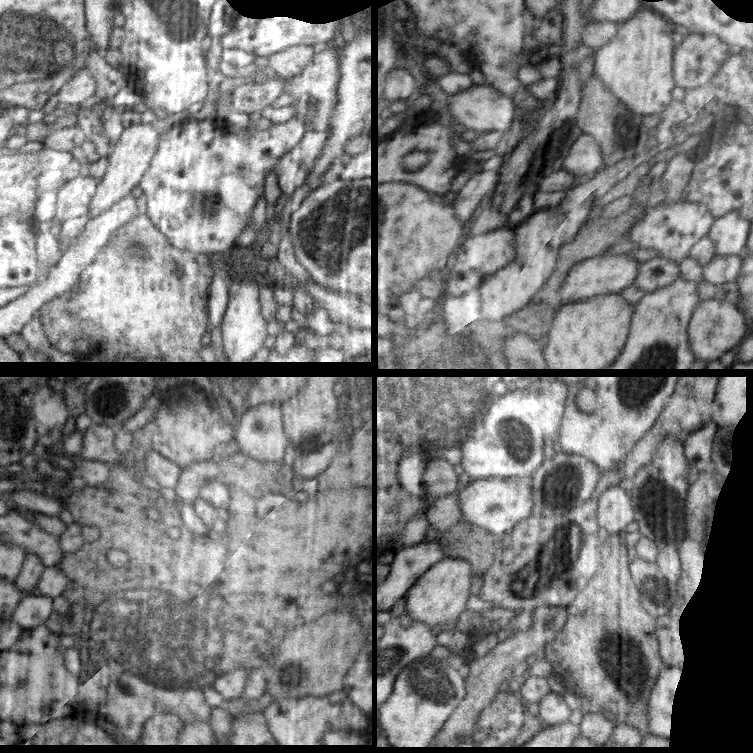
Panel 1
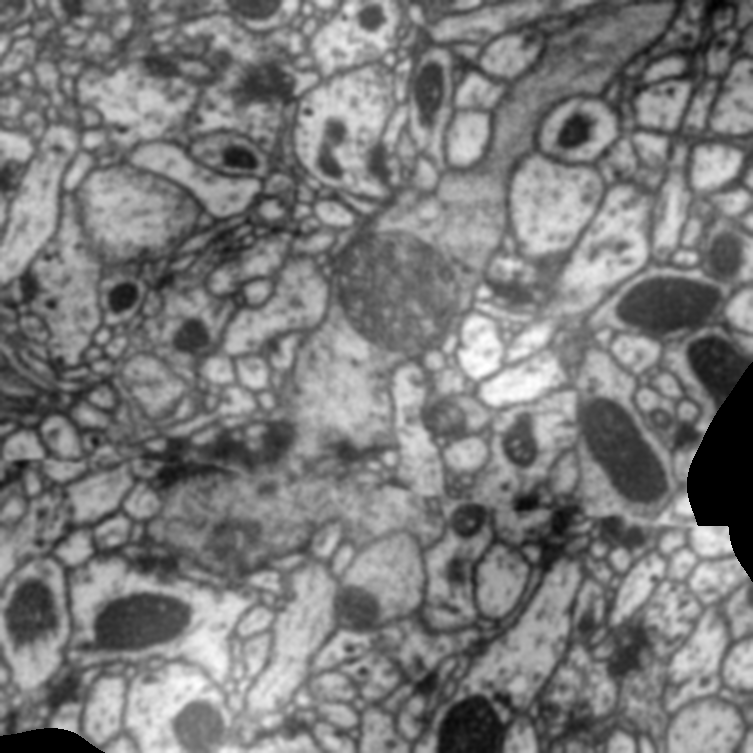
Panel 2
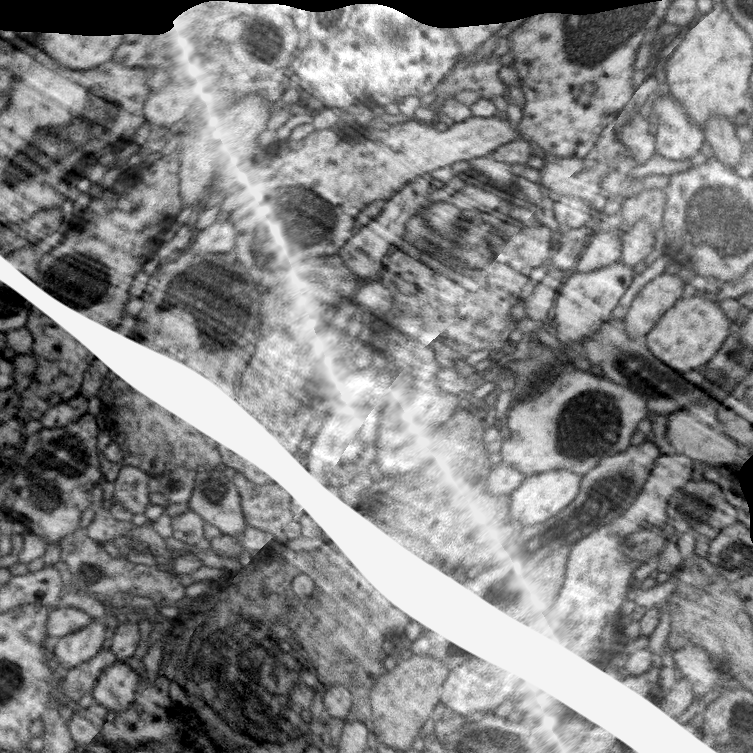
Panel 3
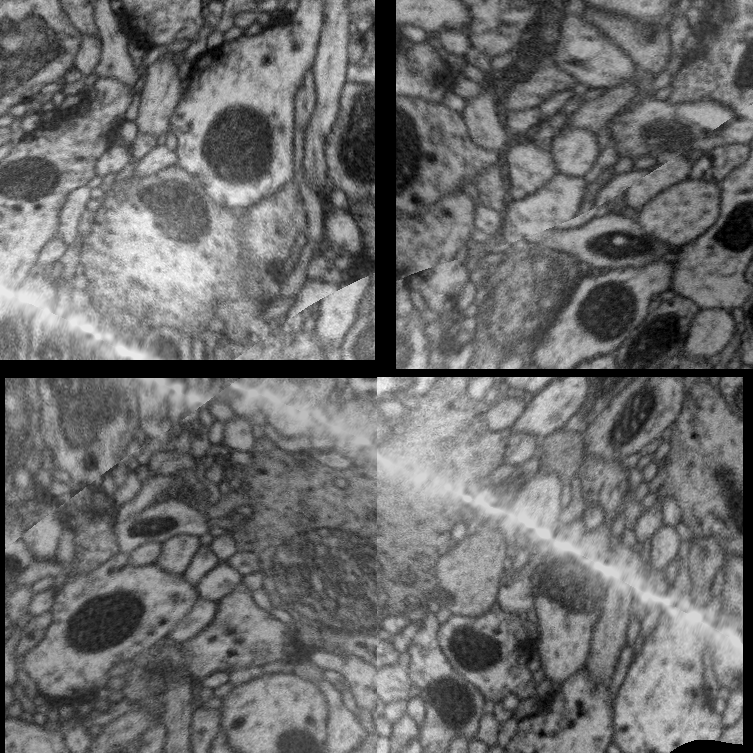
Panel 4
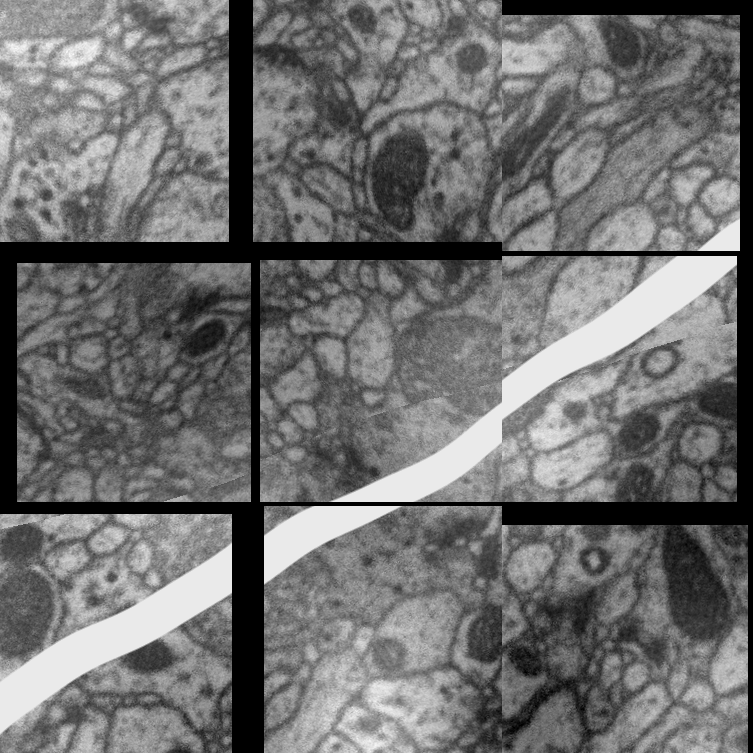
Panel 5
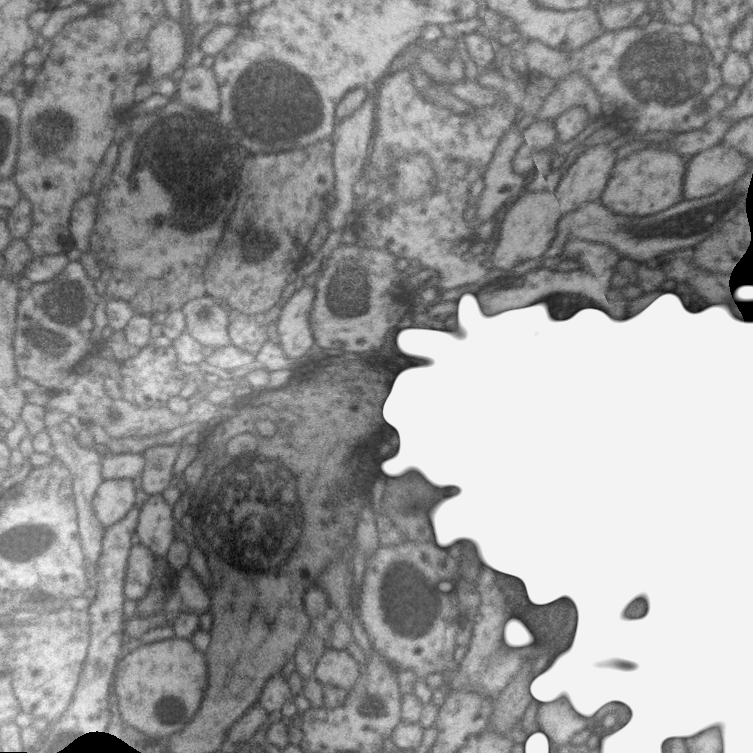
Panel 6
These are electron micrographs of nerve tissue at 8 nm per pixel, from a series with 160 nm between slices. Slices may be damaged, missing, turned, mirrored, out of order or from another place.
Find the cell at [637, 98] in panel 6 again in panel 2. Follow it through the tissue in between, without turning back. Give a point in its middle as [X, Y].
[671, 67]

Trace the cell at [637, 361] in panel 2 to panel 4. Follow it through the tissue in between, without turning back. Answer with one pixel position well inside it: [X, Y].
[712, 328]

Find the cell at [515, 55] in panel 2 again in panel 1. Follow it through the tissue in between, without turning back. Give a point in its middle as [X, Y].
[540, 233]

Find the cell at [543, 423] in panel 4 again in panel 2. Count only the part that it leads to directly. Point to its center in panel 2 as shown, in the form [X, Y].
[531, 380]

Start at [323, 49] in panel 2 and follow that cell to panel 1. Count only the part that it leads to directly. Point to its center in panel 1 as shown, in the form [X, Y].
[421, 158]

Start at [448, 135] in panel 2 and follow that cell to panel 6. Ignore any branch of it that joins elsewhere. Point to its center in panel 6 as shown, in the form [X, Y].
[526, 226]

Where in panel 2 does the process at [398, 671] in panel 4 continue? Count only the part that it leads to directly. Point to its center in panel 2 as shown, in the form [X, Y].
[258, 649]

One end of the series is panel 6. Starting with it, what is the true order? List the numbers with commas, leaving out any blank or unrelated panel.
6, 3, 4, 1, 5, 2

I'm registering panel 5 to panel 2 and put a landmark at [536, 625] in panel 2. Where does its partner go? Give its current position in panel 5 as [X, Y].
[547, 724]

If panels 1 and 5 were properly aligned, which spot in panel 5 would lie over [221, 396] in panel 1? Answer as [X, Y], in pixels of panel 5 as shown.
[294, 319]

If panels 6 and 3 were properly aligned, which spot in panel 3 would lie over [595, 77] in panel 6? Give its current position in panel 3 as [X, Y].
[655, 218]

